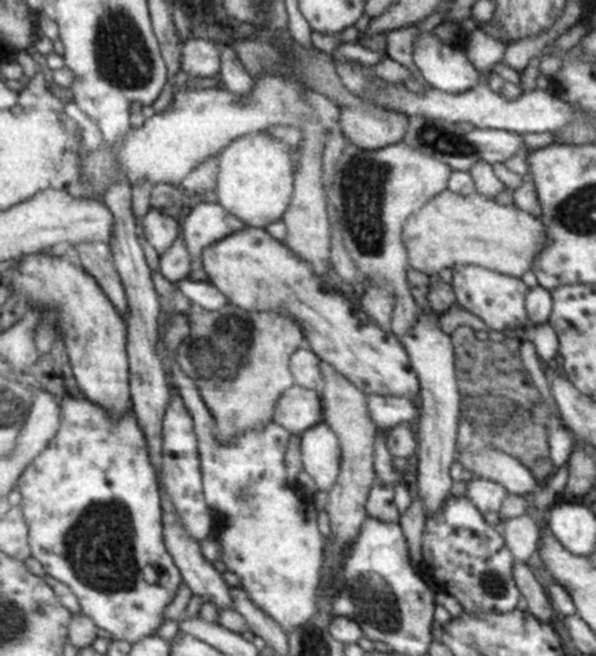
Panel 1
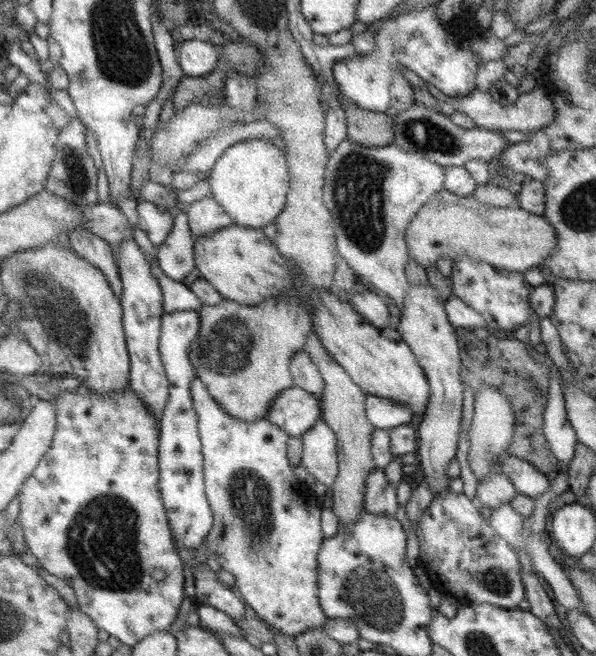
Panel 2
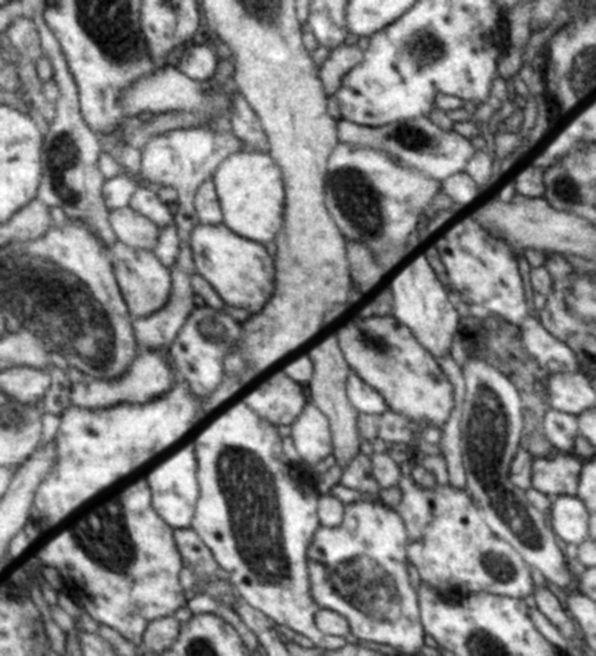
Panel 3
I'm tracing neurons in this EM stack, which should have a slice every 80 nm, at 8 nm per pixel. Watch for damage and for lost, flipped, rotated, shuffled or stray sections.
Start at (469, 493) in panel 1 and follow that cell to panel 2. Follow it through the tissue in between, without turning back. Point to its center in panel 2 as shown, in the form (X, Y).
(495, 489)

